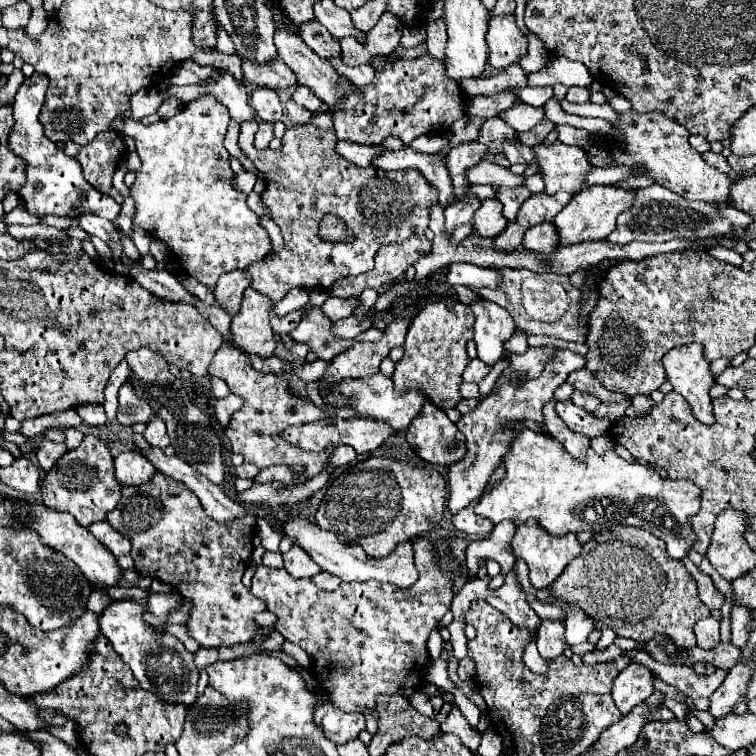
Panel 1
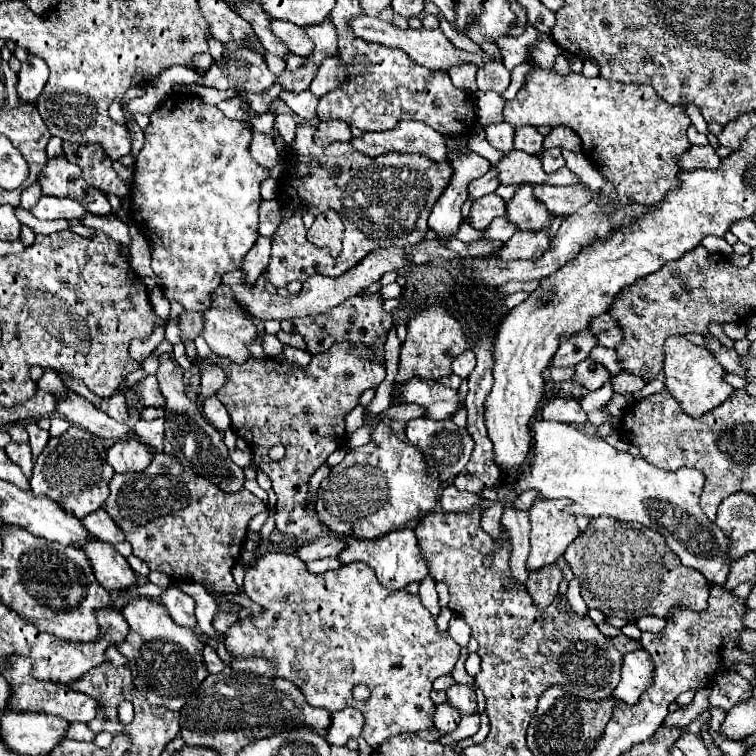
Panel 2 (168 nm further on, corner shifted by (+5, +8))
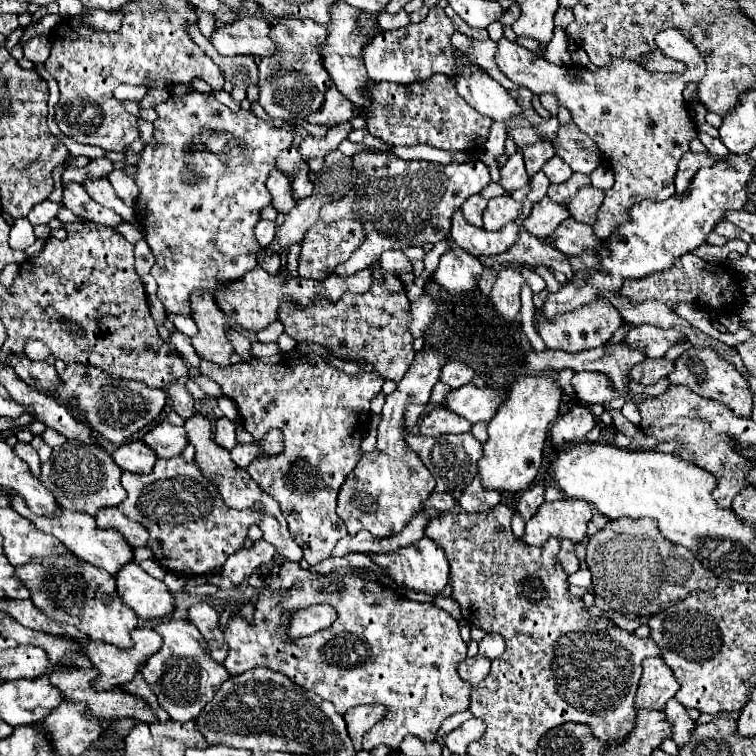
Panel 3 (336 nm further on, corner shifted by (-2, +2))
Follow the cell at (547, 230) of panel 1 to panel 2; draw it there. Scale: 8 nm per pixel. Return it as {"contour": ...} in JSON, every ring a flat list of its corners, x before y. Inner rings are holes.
{"contour":[[503,216,503,218,499,218,499,220,493,220,493,222,491,222,491,228,485,232,485,238,507,242,515,232,517,232,517,226,515,226,515,224,511,224,511,222]]}

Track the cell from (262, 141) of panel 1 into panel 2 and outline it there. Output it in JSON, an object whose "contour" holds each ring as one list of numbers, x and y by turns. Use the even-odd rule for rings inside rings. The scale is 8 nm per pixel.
{"contour":[[253,132,253,138,249,142,249,152,251,152,251,158,265,168,273,168,279,162,277,146,267,134]]}

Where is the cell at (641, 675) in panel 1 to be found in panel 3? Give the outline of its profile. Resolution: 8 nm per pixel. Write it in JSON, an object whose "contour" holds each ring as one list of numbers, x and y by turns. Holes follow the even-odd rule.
{"contour":[[646,658,642,662,644,672,636,694,636,708,650,708,650,710,664,710,666,702,678,692,680,684,674,678,674,672,666,662,656,658]]}

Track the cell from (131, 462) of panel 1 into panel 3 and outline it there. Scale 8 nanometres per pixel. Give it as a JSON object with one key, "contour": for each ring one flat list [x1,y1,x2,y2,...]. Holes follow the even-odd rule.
{"contour":[[142,440,122,444,112,454,112,458,122,470,134,472,134,474,150,474,154,468,154,462,156,462,154,450,150,446,146,446]]}

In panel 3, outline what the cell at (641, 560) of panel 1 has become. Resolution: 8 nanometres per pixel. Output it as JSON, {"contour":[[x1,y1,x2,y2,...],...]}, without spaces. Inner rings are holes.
{"contour":[[618,518,608,522,608,526,600,532,596,532,590,538,590,544,586,548,586,560,588,560,588,568,592,572,592,588,594,592,602,594,616,610,624,612,624,614,640,614,640,616,652,616,658,610,664,610,664,606,670,606,682,598,686,598,688,594,692,594,694,590,714,590,716,588,716,574,708,568,704,568,698,558,694,558,694,554,690,554,690,550,668,542,666,538,662,538,658,526,654,520,650,518]]}

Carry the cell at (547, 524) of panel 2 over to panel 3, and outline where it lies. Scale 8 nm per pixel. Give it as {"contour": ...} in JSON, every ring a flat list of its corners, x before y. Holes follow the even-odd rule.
{"contour":[[562,498,562,500,556,500,556,502,544,502,536,514,526,522,526,528,524,528,524,542,530,544,530,546,542,546,550,536,556,536,560,540,574,540,574,542,580,542,584,536,586,536,586,528,588,528,588,522,592,518,592,508,588,502,582,502,582,500,570,500,570,498]]}

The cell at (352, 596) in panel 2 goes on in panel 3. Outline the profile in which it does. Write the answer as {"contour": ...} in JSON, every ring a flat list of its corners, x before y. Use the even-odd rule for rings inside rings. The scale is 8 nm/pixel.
{"contour":[[344,576,344,590,334,594,320,594,318,588,324,586,324,580,314,578,304,584,292,586,290,590,264,590,258,596,254,610,254,620,247,622,240,617,231,617,224,628,224,640,230,646,230,652,224,660,226,670,236,676,246,670,264,666,286,674,292,682,306,690,314,690,320,698,330,700,340,714,360,704,384,704,388,708,386,720,378,722,363,738,364,750,370,751,378,744,398,748,406,736,416,736,426,744,432,744,438,728,444,718,468,710,470,704,470,684,458,676,458,662,466,656,466,644,460,640,458,626,452,626,452,616,434,604,412,602,392,590,390,586,378,582,366,582,358,576],[318,602,332,604,338,610,338,620,312,636,298,638,296,642,286,640,286,622,290,620,290,610,306,608]]}

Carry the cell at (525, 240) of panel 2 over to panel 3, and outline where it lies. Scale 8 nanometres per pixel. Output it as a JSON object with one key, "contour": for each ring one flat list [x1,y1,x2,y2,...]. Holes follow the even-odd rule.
{"contour":[[504,268,498,272,496,284,490,292,490,300,494,304,496,314,504,322,514,322,520,312,520,286,524,284,524,278,514,268]]}

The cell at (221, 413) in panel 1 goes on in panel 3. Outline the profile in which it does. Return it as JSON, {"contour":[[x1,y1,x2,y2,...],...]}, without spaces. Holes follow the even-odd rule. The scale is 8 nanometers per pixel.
{"contour":[[228,418,216,420,214,426,214,442,220,444,226,450,232,450,236,446,236,432,234,432,234,422]]}

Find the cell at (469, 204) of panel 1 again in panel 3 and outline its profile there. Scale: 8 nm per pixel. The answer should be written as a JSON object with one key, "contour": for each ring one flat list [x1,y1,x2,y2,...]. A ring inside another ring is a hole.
{"contour":[[518,150,514,156,508,158,506,166,500,170,500,176,502,176,500,184,502,184,502,188,506,190,506,194,522,188,522,186,530,180,530,176,526,174,526,168,524,168,522,150]]}

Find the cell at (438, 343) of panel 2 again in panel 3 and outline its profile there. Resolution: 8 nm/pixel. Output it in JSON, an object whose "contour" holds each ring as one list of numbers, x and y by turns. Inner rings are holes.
{"contour":[[422,350,416,354,410,370,398,382,398,388,386,396,386,404,382,410,382,422,378,426,378,444,374,452,364,454,356,468,350,472,342,490,338,494,338,516,348,528,348,534,358,534,358,530,368,530,370,534,384,538,398,534,406,522,420,510,424,510,422,502,430,496,436,482,432,474,426,470,418,454,406,450,406,442,402,438,404,426,404,410,408,404,428,404,430,390,440,378,440,366,450,362,450,356,440,354,438,350]]}

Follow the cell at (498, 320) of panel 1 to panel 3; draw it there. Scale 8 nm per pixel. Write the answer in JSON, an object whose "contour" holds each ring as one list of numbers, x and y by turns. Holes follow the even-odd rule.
{"contour":[[476,476,474,482,470,486,466,486,466,490,462,492,462,498,458,502,458,506,466,512,466,514,488,514,492,512,492,508,500,502,500,494,498,492,488,492,482,490,480,486,480,478]]}

